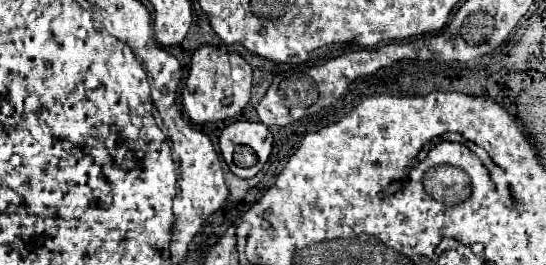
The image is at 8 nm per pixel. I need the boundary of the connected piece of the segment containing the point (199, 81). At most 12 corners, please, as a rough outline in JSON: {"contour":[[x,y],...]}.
{"contour":[[201,46],[181,92],[193,124],[237,116],[251,98],[251,66]]}

